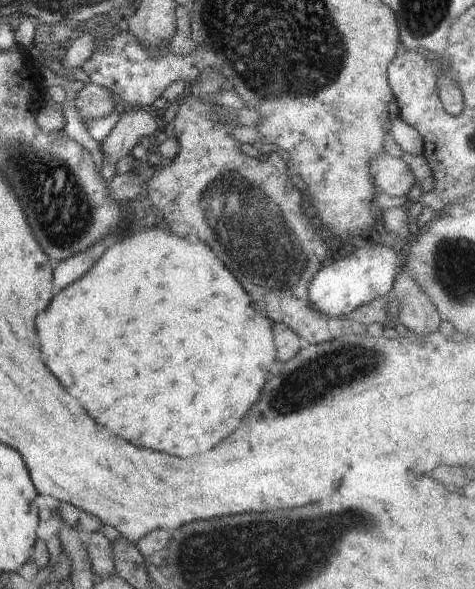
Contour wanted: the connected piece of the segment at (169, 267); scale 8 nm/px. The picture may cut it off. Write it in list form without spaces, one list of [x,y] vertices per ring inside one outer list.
[[[148,223],[147,227],[136,231],[132,237],[112,244],[84,277],[61,289],[50,301],[46,311],[36,317],[36,331],[42,341],[42,361],[46,363],[50,373],[54,373],[54,377],[62,383],[62,387],[66,387],[66,391],[78,401],[78,405],[82,405],[82,409],[86,409],[86,413],[96,423],[104,425],[110,435],[118,435],[136,447],[148,447],[178,457],[194,457],[198,453],[210,451],[214,445],[218,445],[222,439],[238,429],[238,421],[244,417],[250,405],[254,405],[262,391],[262,385],[266,383],[266,379],[258,377],[269,376],[266,375],[268,369],[276,363],[273,321],[258,311],[259,309],[254,309],[250,295],[242,289],[242,284],[234,279],[234,275],[222,265],[222,261],[218,261],[218,257],[206,245],[202,245],[196,237],[176,237],[163,225]]]

